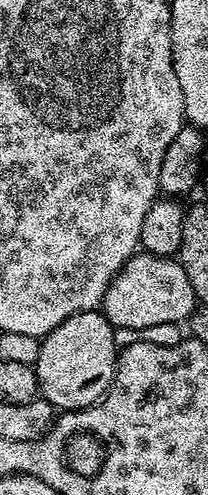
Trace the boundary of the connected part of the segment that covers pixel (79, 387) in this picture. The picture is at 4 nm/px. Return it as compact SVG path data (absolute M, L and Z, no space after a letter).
M95 309L79 312L75 316L63 320L63 324L59 324L59 328L52 330L46 338L40 339L41 347L35 363L40 397L46 398L61 412L85 410L101 401L105 397L105 393L109 391L110 384L113 383L113 375L117 373L119 347L113 335L114 329L115 327L105 319L105 315L101 313L100 309Z

